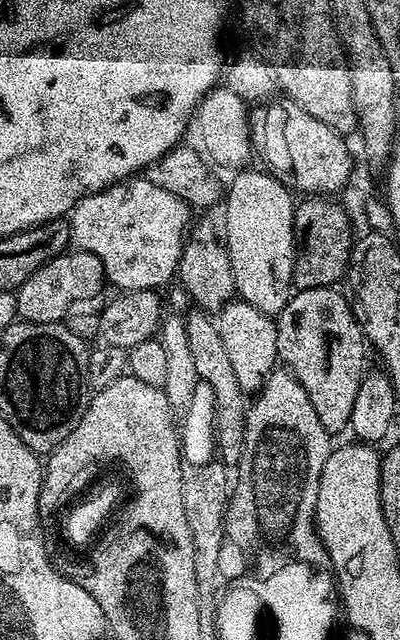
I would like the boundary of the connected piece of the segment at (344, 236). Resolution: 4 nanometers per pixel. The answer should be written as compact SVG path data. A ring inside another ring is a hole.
M307 195L295 206L295 224L302 227L297 241L291 284L296 290L331 287L348 272L351 264L351 227L353 218L331 195ZM337 201L337 202L335 202ZM303 225L307 225L303 229Z

